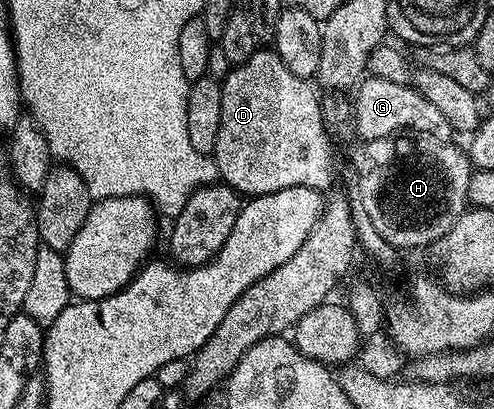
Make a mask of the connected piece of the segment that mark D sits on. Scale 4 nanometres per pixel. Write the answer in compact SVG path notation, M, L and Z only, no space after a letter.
M256 50L253 58L249 58L249 62L234 65L231 73L221 83L223 85L221 90L221 130L217 130L217 146L213 153L215 164L219 168L219 180L247 198L273 194L277 190L285 190L293 186L326 189L326 184L331 180L331 171L335 168L335 156L331 153L331 140L327 137L329 124L323 119L323 101L320 93L315 93L316 85L306 76L293 74L293 70L289 70L289 66L285 66L279 53L274 50Z

